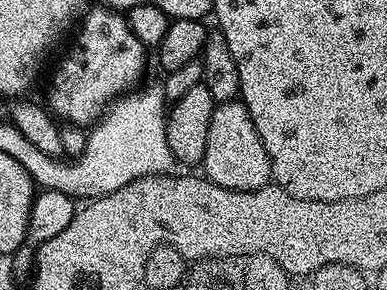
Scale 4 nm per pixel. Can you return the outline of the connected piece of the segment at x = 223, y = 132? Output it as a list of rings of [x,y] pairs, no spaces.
[[[240,101],[218,103],[211,113],[211,125],[207,125],[207,149],[203,160],[204,178],[215,185],[223,185],[232,191],[254,191],[270,182],[269,158],[267,149],[263,149],[263,141],[255,129],[255,121],[251,121],[251,113],[247,105]]]

